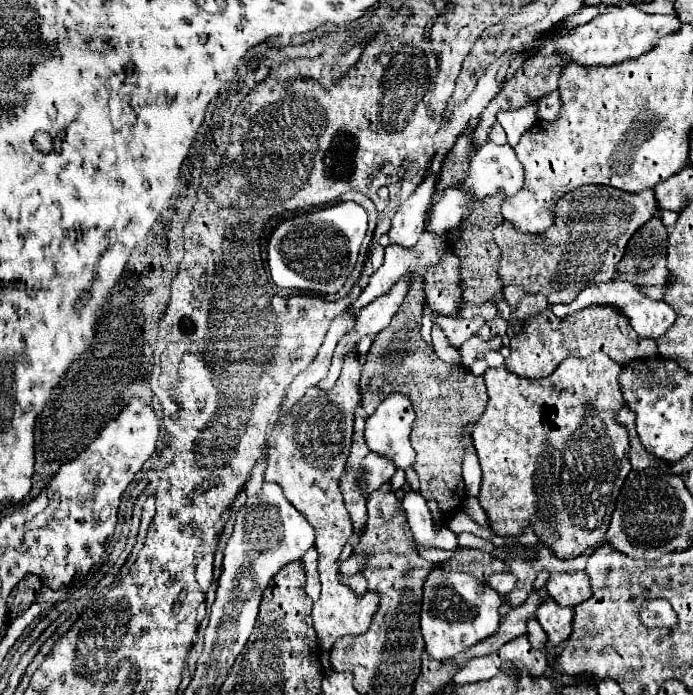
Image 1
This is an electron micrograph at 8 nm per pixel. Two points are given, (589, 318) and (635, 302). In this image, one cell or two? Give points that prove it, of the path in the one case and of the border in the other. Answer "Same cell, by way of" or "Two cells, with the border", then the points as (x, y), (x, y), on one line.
Two cells, with the border (562, 319), (566, 319), (569, 315), (578, 313), (586, 308), (610, 307), (615, 308), (616, 312), (622, 313), (628, 319), (628, 324), (636, 331)

